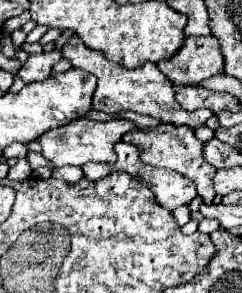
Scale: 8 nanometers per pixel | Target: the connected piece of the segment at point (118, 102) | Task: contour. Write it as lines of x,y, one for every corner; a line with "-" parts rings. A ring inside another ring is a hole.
71,36
61,52
63,52
63,58
67,58
71,62
73,68
85,70
97,78
97,90
95,90
92,99
92,108
95,110
101,110
107,114
117,114
121,110
133,110
137,114
153,116
163,122
171,122
175,126
185,124
189,128
203,126
213,116
211,110
195,110
195,112
183,110
179,106
179,102
175,100
175,86
153,62
147,62
135,70
127,70
127,68
103,58
101,52
87,48
83,44
83,40
79,40
79,36

